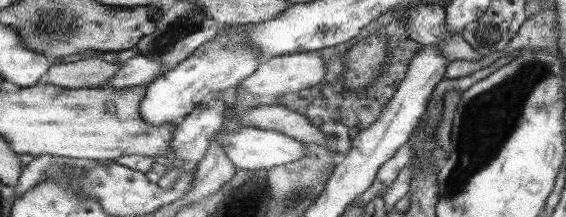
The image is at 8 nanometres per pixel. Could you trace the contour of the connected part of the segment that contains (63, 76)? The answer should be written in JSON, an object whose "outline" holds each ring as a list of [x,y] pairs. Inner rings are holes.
{"outline":[[[94,57],[75,63],[51,65],[42,83],[64,89],[106,88],[107,79],[112,79],[121,66]]]}

